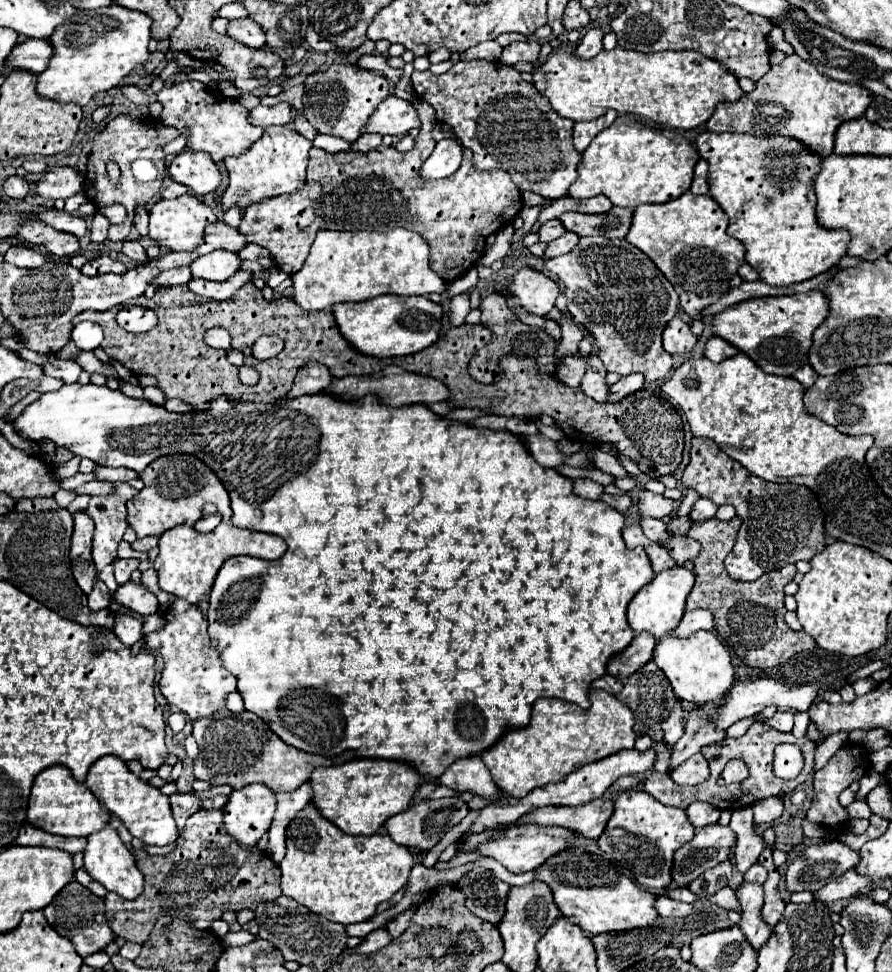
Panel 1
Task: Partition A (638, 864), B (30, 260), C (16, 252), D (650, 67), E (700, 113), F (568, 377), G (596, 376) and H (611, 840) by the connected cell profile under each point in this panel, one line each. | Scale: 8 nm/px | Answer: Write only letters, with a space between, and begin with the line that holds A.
A H
B C
D E
F
G

